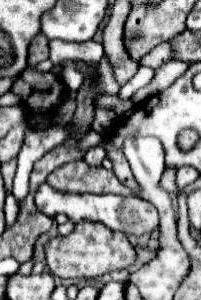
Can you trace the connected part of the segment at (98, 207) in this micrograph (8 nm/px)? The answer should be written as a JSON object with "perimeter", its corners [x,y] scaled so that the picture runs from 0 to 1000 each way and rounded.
{"perimeter":[[[229,607],[179,640],[179,693],[229,720],[328,713],[358,740],[478,733],[557,767],[607,767],[627,780],[716,780],[786,760],[786,700],[706,660],[677,653],[577,653],[577,647],[318,647],[249,627]]]}

